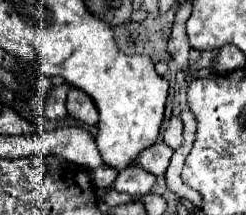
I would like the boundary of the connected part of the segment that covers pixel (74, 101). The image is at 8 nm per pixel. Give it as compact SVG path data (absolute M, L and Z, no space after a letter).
M71 87L69 95L67 95L67 111L71 117L87 123L87 125L95 125L97 123L97 107L95 103L81 91Z

